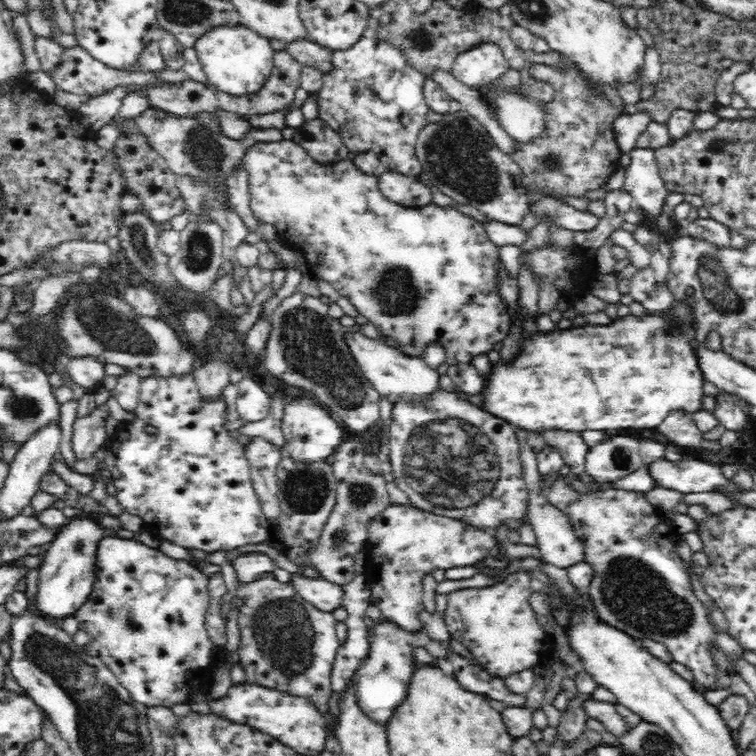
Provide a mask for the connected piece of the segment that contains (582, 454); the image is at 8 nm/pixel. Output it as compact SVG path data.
M546 432L543 433L547 444L557 444L563 454L564 471L571 471L575 475L586 472L585 462L589 446L577 432Z

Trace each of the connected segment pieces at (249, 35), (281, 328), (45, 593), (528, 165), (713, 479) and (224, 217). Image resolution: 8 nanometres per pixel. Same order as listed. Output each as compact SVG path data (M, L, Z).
M211 23L194 38L193 44L207 82L228 94L248 94L262 86L272 70L273 53L269 39L249 26L235 23Z
M296 291L273 310L265 350L267 370L284 383L313 392L331 414L354 432L373 432L379 424L379 393L364 381L356 361L342 341L338 319L328 315L326 299Z
M79 512L66 518L66 522L54 532L46 547L43 560L36 569L39 575L38 609L52 617L66 618L76 613L90 597L97 582L97 552L101 540L106 536L106 527L96 512Z
M567 63L564 68L541 64L537 72L554 89L554 99L546 103L546 134L540 141L515 142L516 154L511 157L524 171L524 186L535 184L564 195L584 198L582 194L586 190L602 188L620 168L621 153L614 129L618 108L576 64Z
M664 457L646 465L656 487L678 490L684 494L710 492L716 486L737 490L736 485L724 477L720 466L701 458L667 460Z
M214 209L208 214L213 220L222 227L223 246L222 258L232 262L233 268L241 266L236 258L236 248L245 241L249 234L249 228L243 223L243 220L236 212L220 211Z

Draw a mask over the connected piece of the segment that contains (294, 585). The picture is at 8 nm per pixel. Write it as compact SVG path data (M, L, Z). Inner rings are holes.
M290 573L288 583L295 595L300 596L305 602L312 604L321 612L332 612L341 606L343 588L322 580L308 578L301 574Z

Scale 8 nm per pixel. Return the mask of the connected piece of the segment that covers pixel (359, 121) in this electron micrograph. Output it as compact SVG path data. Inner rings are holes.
M381 31L375 36L360 34L358 40L350 46L330 50L330 66L323 71L323 82L318 91L318 118L330 124L352 153L372 150L381 157L386 169L422 177L424 167L421 159L417 157L417 141L422 130L426 130L426 126L432 124L426 118L429 107L423 96L423 86L427 77L417 69L416 62L413 62L397 43L382 37Z

